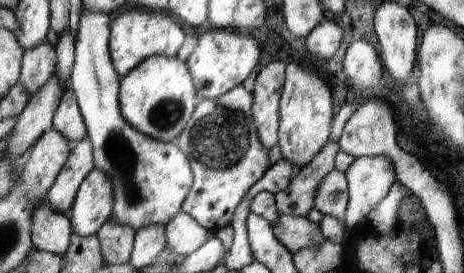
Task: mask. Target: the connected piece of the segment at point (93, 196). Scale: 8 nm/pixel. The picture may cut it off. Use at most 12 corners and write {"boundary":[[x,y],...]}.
{"boundary":[[93,169],[67,216],[82,237],[96,234],[114,211],[110,176]]}

